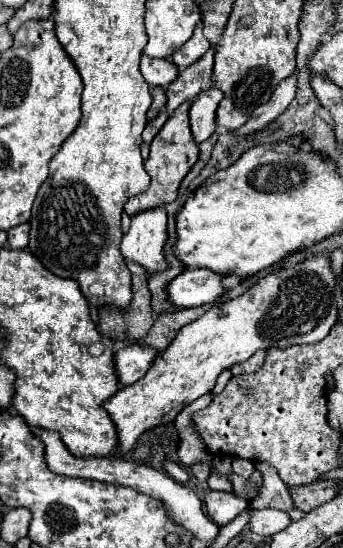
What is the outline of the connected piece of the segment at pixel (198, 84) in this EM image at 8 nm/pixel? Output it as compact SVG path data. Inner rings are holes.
M214 47L206 51L196 63L186 67L168 87L166 87L166 113L172 115L178 105L194 99L198 93L212 87L212 67L214 67Z

